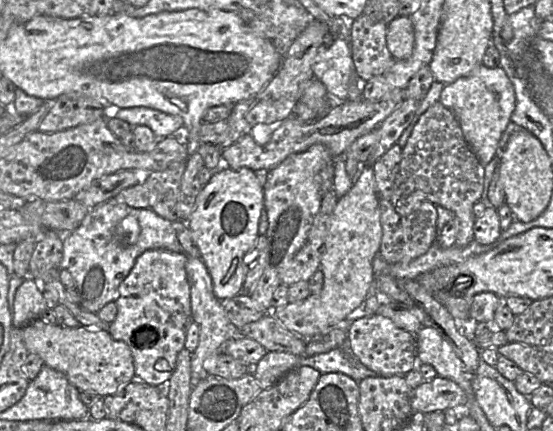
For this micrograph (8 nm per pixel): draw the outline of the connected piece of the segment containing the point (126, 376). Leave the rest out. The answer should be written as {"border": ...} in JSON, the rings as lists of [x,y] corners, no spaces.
{"border":[[[36,318],[22,328],[22,337],[29,353],[39,355],[44,365],[63,373],[80,392],[91,392],[104,398],[116,394],[135,379],[134,360],[129,347],[114,340],[108,329],[68,328]]]}

